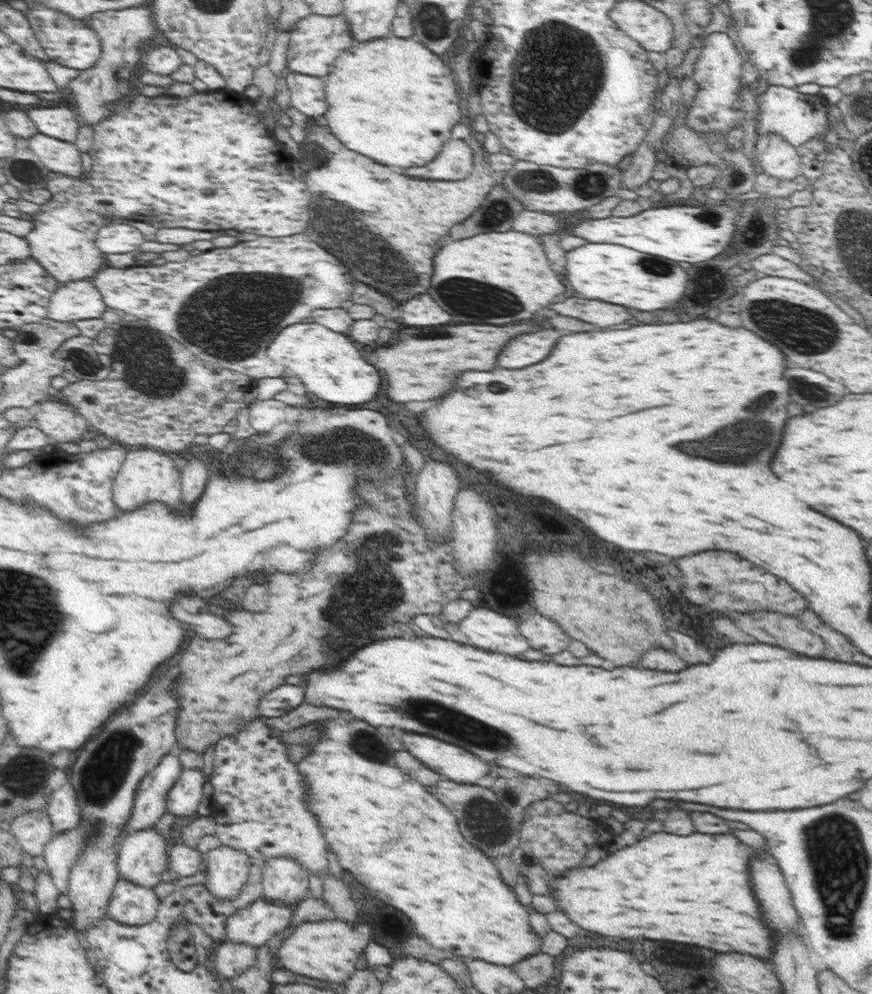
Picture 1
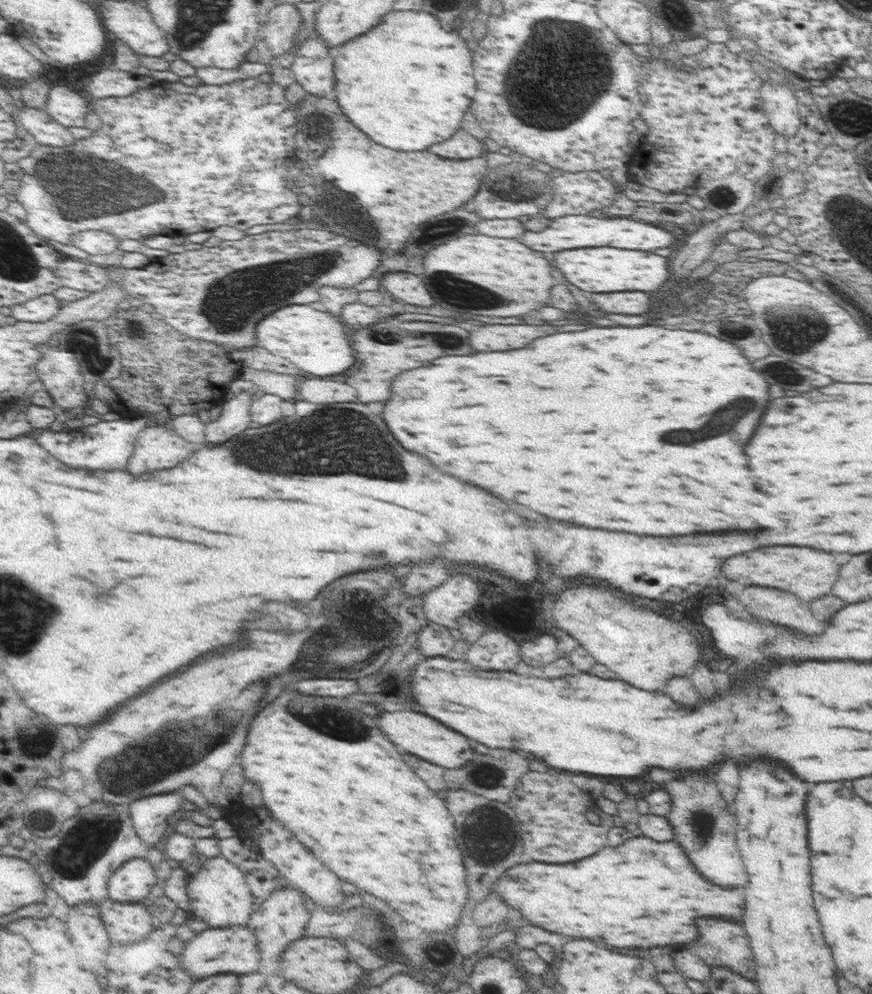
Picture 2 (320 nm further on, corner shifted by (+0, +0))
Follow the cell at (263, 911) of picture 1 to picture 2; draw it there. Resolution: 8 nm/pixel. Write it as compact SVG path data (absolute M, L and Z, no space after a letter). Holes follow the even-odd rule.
M246 925L224 929L212 928L210 930L198 927L192 934L198 934L198 936L190 936L190 942L186 944L184 954L182 954L182 966L188 972L196 972L196 968L204 968L208 972L224 970L224 973L248 974L254 972L256 962L260 960L258 944L256 944L257 938ZM220 960L222 960L222 964L212 964L212 962L220 962ZM234 962L244 962L244 964L234 964Z

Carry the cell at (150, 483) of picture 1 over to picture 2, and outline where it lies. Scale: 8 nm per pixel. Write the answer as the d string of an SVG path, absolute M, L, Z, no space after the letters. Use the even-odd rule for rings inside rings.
M149 424L138 433L128 472L142 474L148 470L174 468L178 462L188 458L194 448L197 447L178 435L169 424Z

